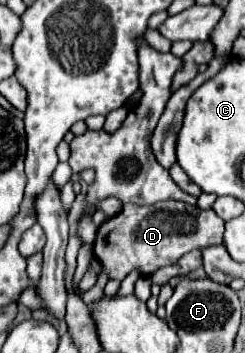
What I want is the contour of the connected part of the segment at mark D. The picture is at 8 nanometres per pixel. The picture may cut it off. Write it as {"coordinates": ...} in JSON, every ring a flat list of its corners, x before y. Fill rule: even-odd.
{"coordinates":[[165,200,151,206,125,204,117,216,107,218,99,226,97,238,93,242,93,254,107,278,123,280,131,270,139,270,141,276,151,276,157,268,175,264,183,254,191,252,193,248,203,250,223,242,223,220,213,210,205,210,199,216,153,216,185,212,187,204,177,200]]}

